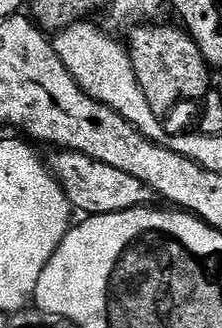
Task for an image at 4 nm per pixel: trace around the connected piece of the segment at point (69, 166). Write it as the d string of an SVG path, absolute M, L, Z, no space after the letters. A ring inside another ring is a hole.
M56 149L49 158L49 169L52 178L58 180L65 192L67 201L80 215L94 216L136 210L139 206L151 206L157 195L137 176L129 176L129 172L120 172L113 164L101 164L101 160L93 160L76 150Z

